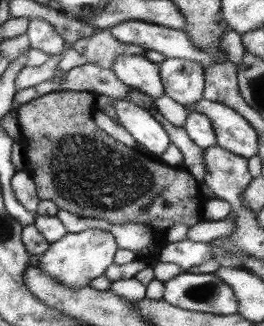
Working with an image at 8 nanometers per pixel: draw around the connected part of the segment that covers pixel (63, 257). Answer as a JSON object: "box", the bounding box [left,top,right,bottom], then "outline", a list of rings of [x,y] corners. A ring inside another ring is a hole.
{"box":[36,229,117,288],"outline":[[[86,229],[79,233],[66,233],[60,240],[49,243],[39,255],[36,267],[65,288],[83,288],[90,280],[104,274],[106,267],[113,263],[117,249],[114,237],[106,230]]]}

